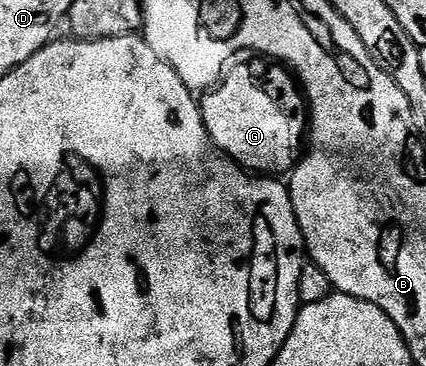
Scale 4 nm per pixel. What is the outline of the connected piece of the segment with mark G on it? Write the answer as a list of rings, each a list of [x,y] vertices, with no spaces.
[[[263,57],[248,59],[251,59],[248,63],[239,63],[235,68],[232,66],[223,78],[202,96],[205,129],[215,146],[248,172],[258,173],[263,177],[283,177],[295,170],[305,147],[305,136],[309,131],[307,101],[300,84],[286,66]]]

